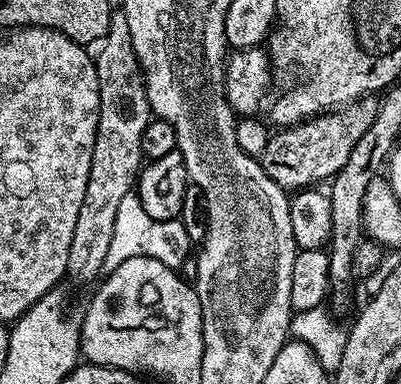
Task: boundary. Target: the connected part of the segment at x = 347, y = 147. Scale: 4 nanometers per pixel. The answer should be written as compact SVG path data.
M374 95L363 96L338 110L286 127L268 139L265 150L257 159L265 174L285 190L307 190L318 185L315 184L318 180L330 181L341 166L349 162L349 154L353 154L353 146L357 146L361 134L373 126L378 109L379 100Z

